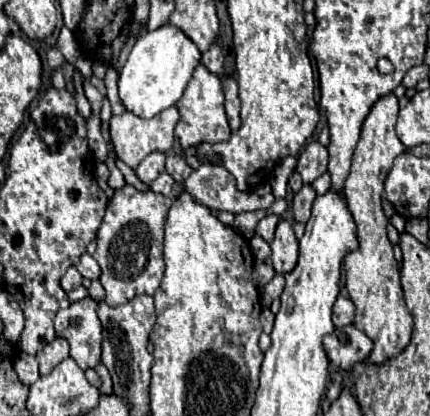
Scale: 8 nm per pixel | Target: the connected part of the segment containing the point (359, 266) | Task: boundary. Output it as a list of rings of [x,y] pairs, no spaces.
[[[393,93],[381,97],[369,111],[361,127],[361,139],[355,147],[351,173],[345,181],[345,201],[357,225],[357,241],[359,247],[349,251],[343,259],[345,265],[345,287],[349,291],[349,299],[355,305],[355,327],[361,329],[371,341],[373,351],[367,357],[367,363],[381,365],[389,359],[395,359],[411,341],[413,317],[405,307],[403,291],[401,291],[401,275],[399,263],[393,257],[393,245],[387,239],[387,217],[381,209],[381,191],[383,181],[393,167],[393,161],[405,151],[403,143],[395,133],[399,105]]]

